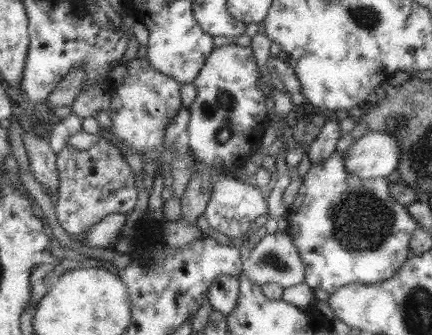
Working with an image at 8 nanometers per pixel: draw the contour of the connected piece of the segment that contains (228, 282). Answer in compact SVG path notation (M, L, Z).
M221 274L207 290L207 300L213 310L229 316L237 305L239 278L236 275Z

